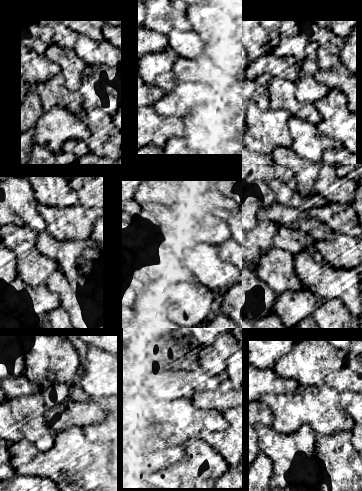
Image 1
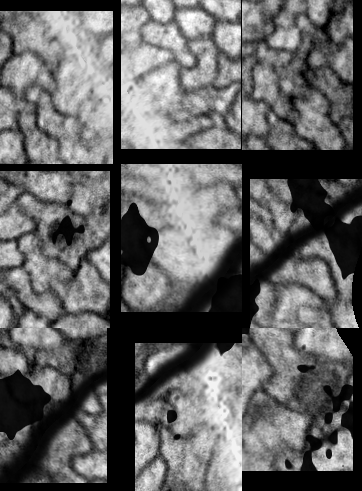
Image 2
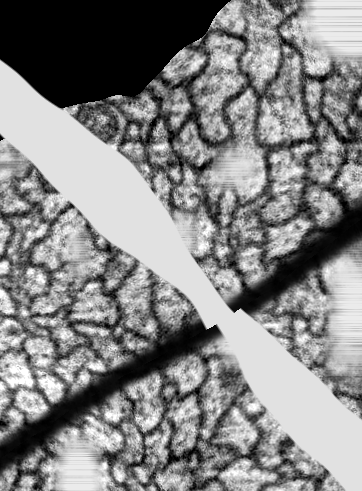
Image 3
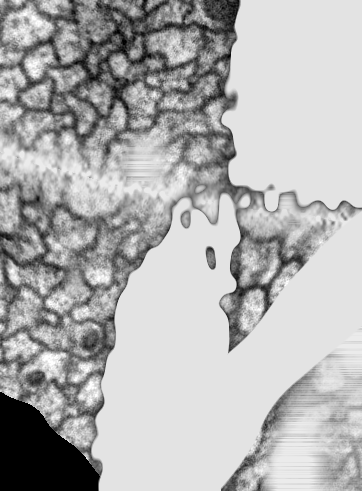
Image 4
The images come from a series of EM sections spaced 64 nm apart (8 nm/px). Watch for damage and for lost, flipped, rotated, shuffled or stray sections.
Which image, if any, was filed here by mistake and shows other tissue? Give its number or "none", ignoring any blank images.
none

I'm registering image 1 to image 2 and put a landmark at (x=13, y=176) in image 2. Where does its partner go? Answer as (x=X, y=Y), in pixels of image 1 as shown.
(x=27, y=219)

